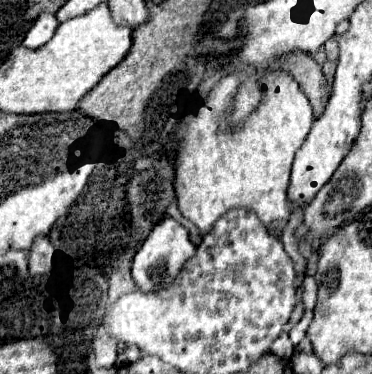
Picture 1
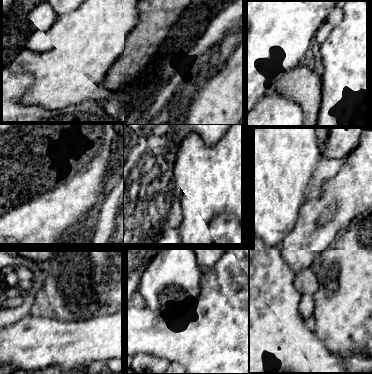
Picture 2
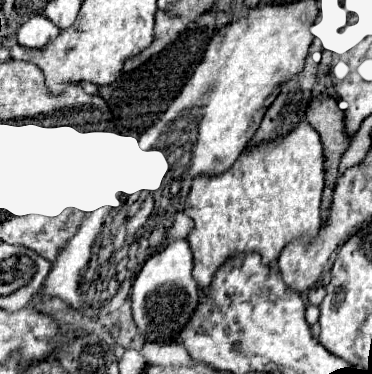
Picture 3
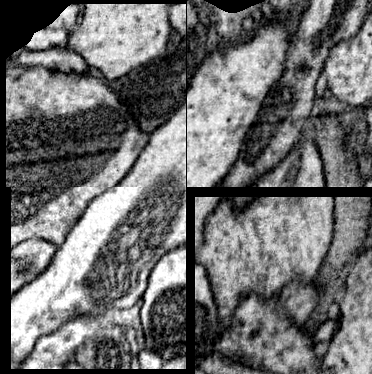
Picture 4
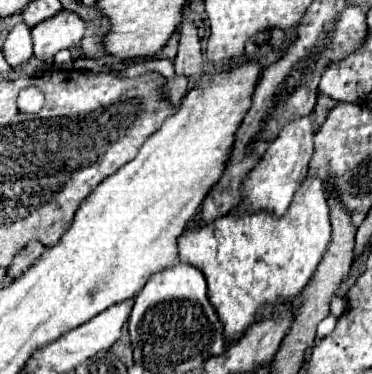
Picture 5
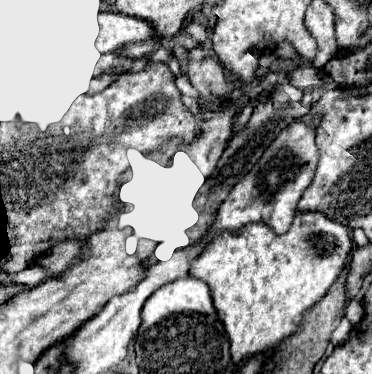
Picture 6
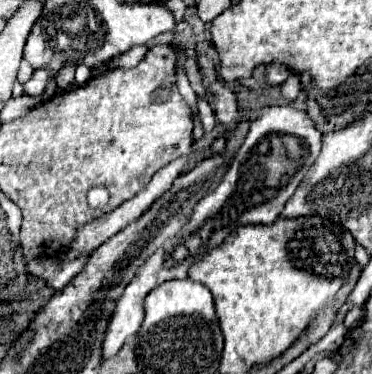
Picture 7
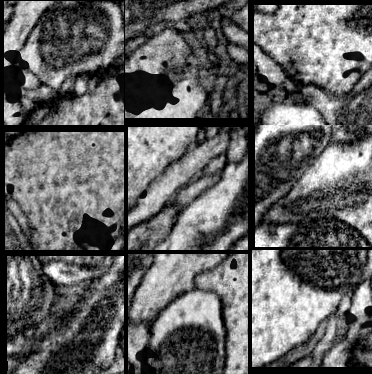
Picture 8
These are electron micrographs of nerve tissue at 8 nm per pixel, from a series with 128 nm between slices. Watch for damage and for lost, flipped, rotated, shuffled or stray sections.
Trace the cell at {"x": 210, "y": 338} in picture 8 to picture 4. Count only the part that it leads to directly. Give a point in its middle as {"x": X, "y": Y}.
{"x": 180, "y": 309}

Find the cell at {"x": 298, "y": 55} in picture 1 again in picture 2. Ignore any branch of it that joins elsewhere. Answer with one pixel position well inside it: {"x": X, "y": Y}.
{"x": 301, "y": 85}

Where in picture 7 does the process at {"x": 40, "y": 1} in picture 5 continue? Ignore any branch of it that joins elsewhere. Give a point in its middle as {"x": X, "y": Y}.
{"x": 3, "y": 7}

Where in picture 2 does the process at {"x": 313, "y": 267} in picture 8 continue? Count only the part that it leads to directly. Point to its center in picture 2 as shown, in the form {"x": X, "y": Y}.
{"x": 264, "y": 182}

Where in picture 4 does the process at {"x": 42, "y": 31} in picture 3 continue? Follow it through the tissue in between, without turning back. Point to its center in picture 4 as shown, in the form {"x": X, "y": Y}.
{"x": 38, "y": 39}

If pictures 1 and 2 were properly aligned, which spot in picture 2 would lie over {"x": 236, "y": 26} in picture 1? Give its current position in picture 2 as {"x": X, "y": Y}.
{"x": 224, "y": 18}

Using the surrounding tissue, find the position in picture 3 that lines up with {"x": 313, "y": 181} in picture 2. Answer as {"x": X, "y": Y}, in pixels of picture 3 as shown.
{"x": 311, "y": 184}

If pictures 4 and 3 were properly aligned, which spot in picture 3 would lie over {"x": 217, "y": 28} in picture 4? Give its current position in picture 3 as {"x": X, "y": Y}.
{"x": 216, "y": 28}

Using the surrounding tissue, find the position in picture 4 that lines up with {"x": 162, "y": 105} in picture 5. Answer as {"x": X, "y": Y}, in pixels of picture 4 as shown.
{"x": 167, "y": 109}

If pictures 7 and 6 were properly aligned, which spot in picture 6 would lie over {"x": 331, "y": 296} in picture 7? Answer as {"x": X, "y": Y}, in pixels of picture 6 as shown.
{"x": 337, "y": 302}

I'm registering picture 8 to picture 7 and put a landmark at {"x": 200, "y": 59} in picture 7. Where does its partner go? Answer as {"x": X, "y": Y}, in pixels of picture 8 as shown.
{"x": 200, "y": 52}

